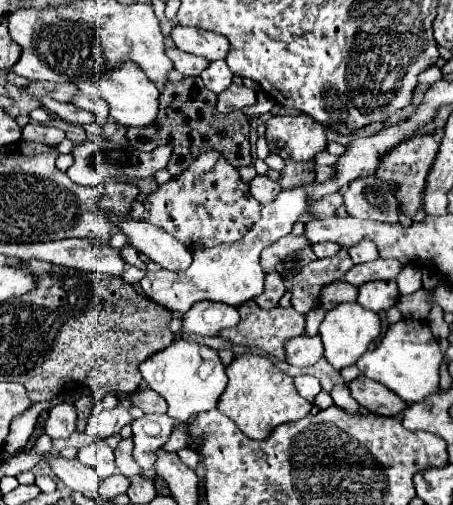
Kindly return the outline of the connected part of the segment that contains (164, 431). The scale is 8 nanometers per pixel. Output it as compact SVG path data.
M144 414L132 422L134 460L142 470L154 470L156 450L170 438L174 420L168 414Z

